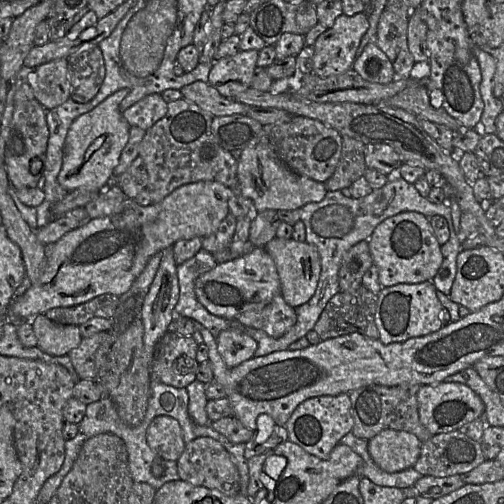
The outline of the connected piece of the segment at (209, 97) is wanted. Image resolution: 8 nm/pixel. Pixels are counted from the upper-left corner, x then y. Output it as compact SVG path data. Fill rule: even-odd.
M195 81L179 90L183 98L195 103L202 110L216 116L247 116L249 105L237 103L222 96L212 85L203 81Z

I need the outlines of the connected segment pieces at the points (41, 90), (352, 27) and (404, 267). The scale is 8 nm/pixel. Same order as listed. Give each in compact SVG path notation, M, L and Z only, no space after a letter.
M66 58L40 65L29 74L28 80L35 99L46 110L53 109L71 98L71 82Z
M360 12L354 16L340 15L333 26L326 29L314 43L312 73L321 78L327 78L350 70L356 59L356 51L368 28L369 19L366 12Z
M402 212L382 221L368 239L373 263L378 267L382 287L431 281L443 257L429 218L417 212Z

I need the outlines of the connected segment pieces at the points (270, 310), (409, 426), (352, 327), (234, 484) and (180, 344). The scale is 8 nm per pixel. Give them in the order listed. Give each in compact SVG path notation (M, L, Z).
M277 294L259 311L245 311L236 318L243 326L263 330L273 338L280 338L296 323L296 310Z
M401 384L393 387L372 385L350 392L354 418L353 434L358 438L370 440L382 430L393 429L412 433L422 443L429 440L433 435L419 419L417 393L420 387L420 384Z
M363 285L339 291L328 301L313 330L322 341L353 332L379 339L375 323L377 301L378 295Z
M198 437L185 445L177 460L180 480L215 489L227 496L240 493L240 477L231 455L217 440Z
M168 330L157 342L151 364L153 378L176 388L186 388L196 380L198 343L191 336Z

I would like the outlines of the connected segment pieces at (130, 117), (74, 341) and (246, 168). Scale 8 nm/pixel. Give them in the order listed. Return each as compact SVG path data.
M150 94L124 110L122 116L130 127L137 126L146 131L166 115L167 109L168 103L162 98L161 94Z
M44 314L33 317L31 324L37 338L36 347L51 356L69 354L83 339L79 326L55 323Z
M266 128L265 135L258 144L242 150L238 160L237 178L242 194L253 201L258 212L301 209L308 203L322 201L328 192L324 183L294 173L277 157Z

